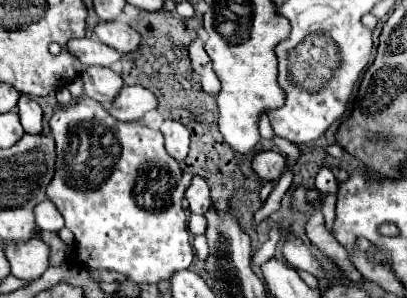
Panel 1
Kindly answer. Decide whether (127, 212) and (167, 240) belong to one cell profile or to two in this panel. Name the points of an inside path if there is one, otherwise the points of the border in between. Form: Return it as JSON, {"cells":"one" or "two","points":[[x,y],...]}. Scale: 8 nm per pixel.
{"cells":"one","points":[[145,232]]}

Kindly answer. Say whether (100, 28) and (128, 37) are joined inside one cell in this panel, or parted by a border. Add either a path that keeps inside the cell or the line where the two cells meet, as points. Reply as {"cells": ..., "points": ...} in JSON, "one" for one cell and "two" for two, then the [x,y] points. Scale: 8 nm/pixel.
{"cells":"one","points":[[113,29]]}

